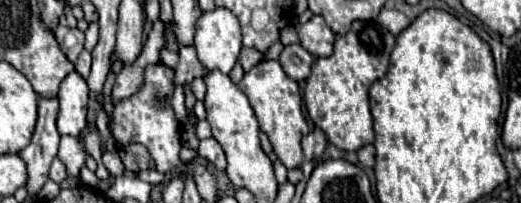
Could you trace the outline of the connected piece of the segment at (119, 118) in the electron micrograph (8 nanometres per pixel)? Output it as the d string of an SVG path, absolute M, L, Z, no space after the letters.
M162 63L149 65L145 69L144 83L140 91L114 105L108 123L112 137L116 139L118 145L142 143L148 149L156 171L160 173L166 173L180 165L178 153L182 149L182 139L180 139L182 127L172 111L172 93L174 93L174 71Z

